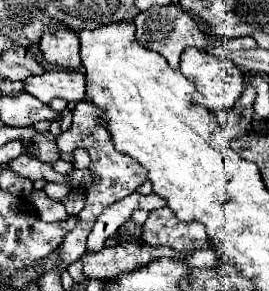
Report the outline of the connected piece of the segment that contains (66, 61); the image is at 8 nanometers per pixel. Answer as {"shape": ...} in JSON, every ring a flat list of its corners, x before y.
{"shape":[[54,24,54,32,44,32,40,40,40,50,44,60,50,64,58,64,62,68,78,68,80,66,80,40,78,34,64,26]]}

